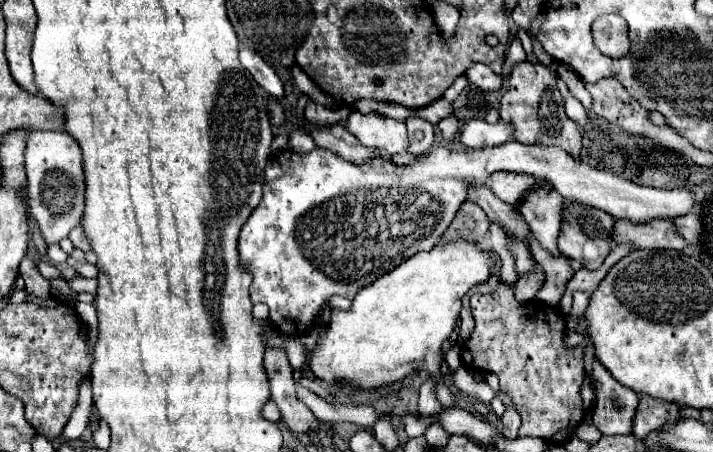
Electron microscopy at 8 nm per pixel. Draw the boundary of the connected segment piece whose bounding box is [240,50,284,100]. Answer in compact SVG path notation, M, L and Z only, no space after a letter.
M240 50L240 62L268 94L272 94L276 100L282 100L282 96L284 96L282 80L278 78L278 74L256 52Z

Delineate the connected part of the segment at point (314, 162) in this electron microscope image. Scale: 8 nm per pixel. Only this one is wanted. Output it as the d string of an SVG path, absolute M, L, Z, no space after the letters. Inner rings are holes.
M508 142L480 150L450 150L438 146L432 148L432 152L418 156L408 166L398 166L388 156L376 156L366 160L364 164L354 164L326 148L314 148L306 154L282 150L268 160L264 170L274 170L276 174L264 184L264 196L244 224L238 240L238 250L240 258L246 262L248 270L254 276L250 286L252 302L268 304L272 326L288 336L302 336L334 294L352 300L358 290L394 270L414 254L432 250L446 228L452 224L460 206L468 200L470 186L484 186L490 174L498 170L530 174L536 180L552 184L552 188L564 200L576 200L600 208L614 218L628 218L636 222L650 218L682 216L688 214L694 204L694 196L690 190L660 190L640 186L610 170L592 168L586 162L572 158L562 148L524 146L520 142Z

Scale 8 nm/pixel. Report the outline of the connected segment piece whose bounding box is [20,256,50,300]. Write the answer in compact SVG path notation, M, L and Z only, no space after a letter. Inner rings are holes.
M26 256L22 262L20 262L20 276L24 278L26 282L26 290L38 298L44 298L48 300L50 298L50 282L38 272L36 268L36 262Z

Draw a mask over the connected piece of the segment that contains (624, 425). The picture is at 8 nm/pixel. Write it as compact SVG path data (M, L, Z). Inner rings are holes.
M596 360L592 370L596 406L592 410L592 424L602 434L632 434L632 420L638 408L638 394L624 388L612 374Z

